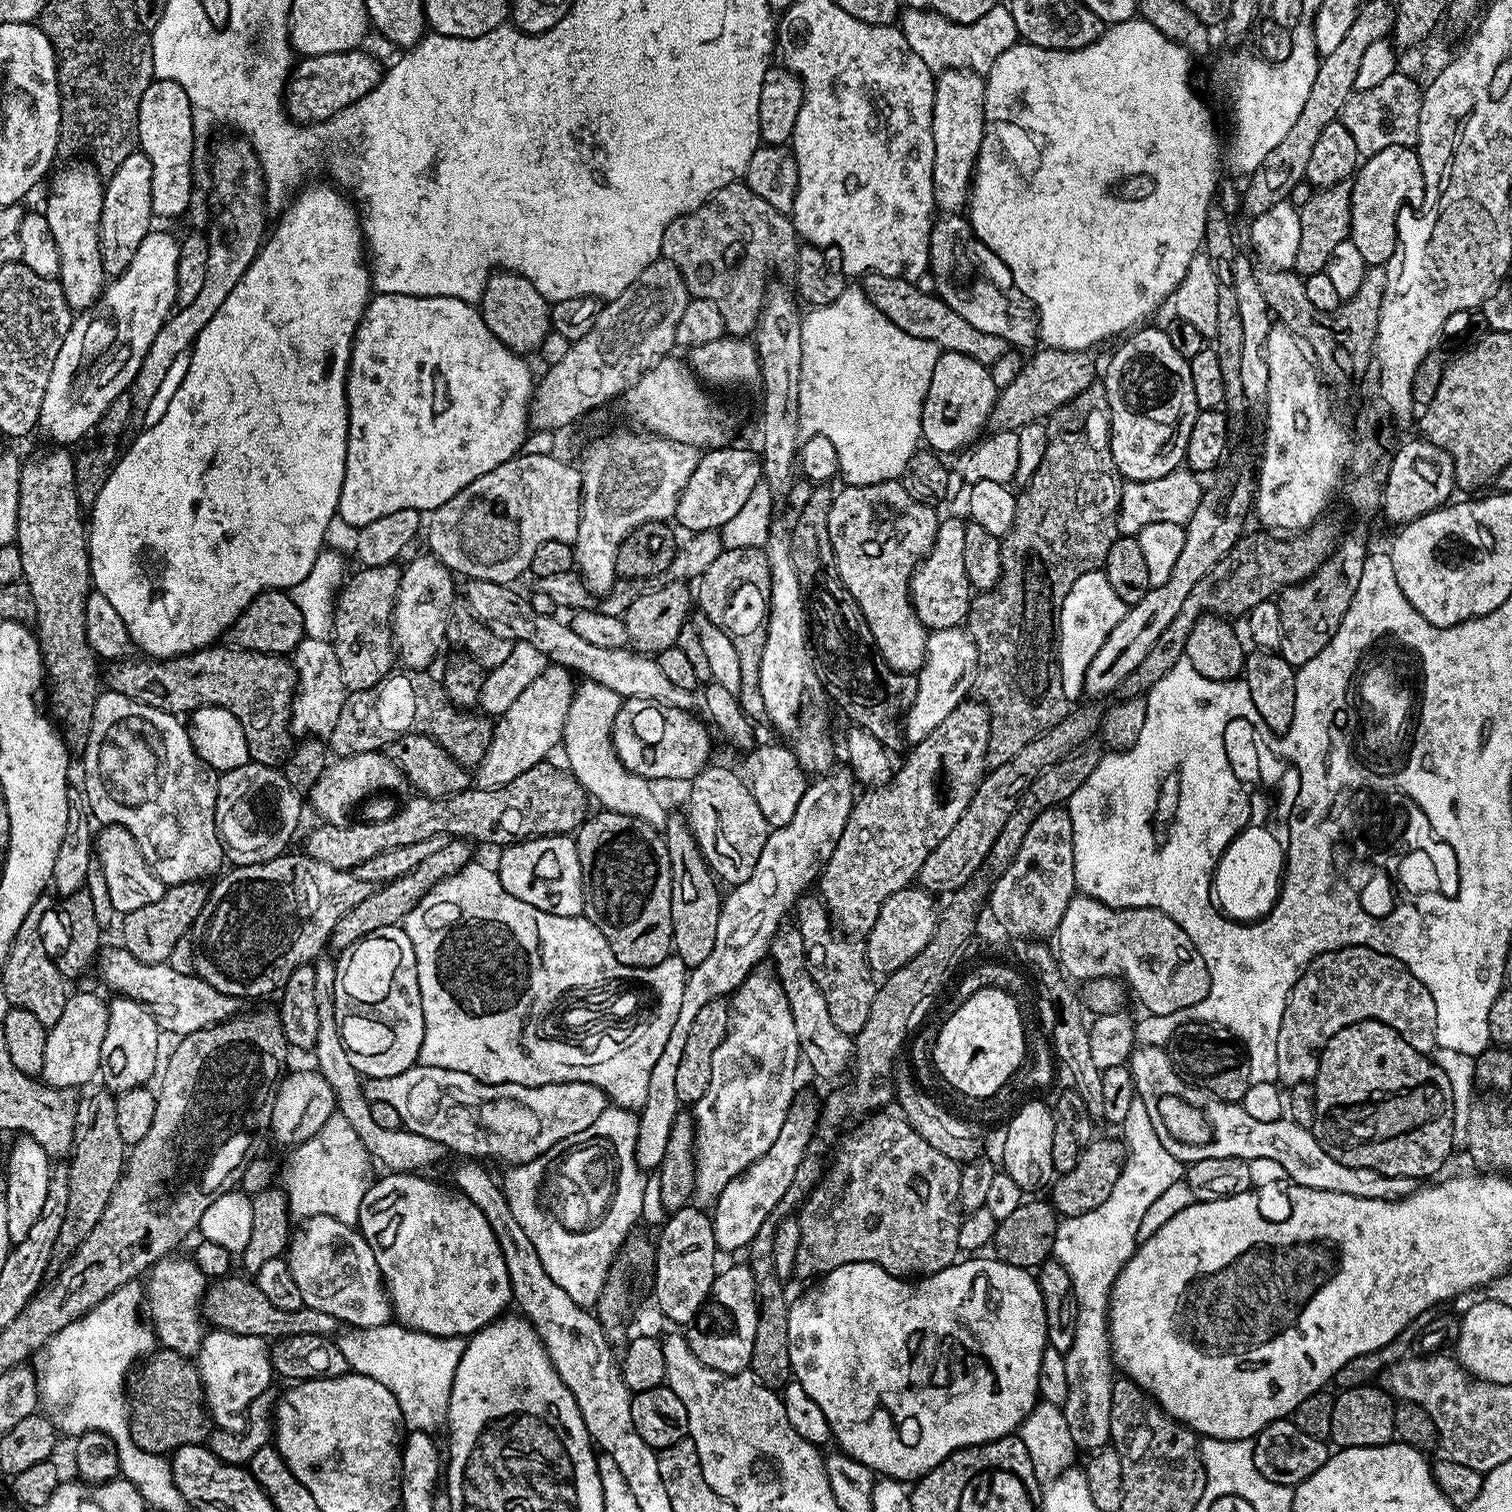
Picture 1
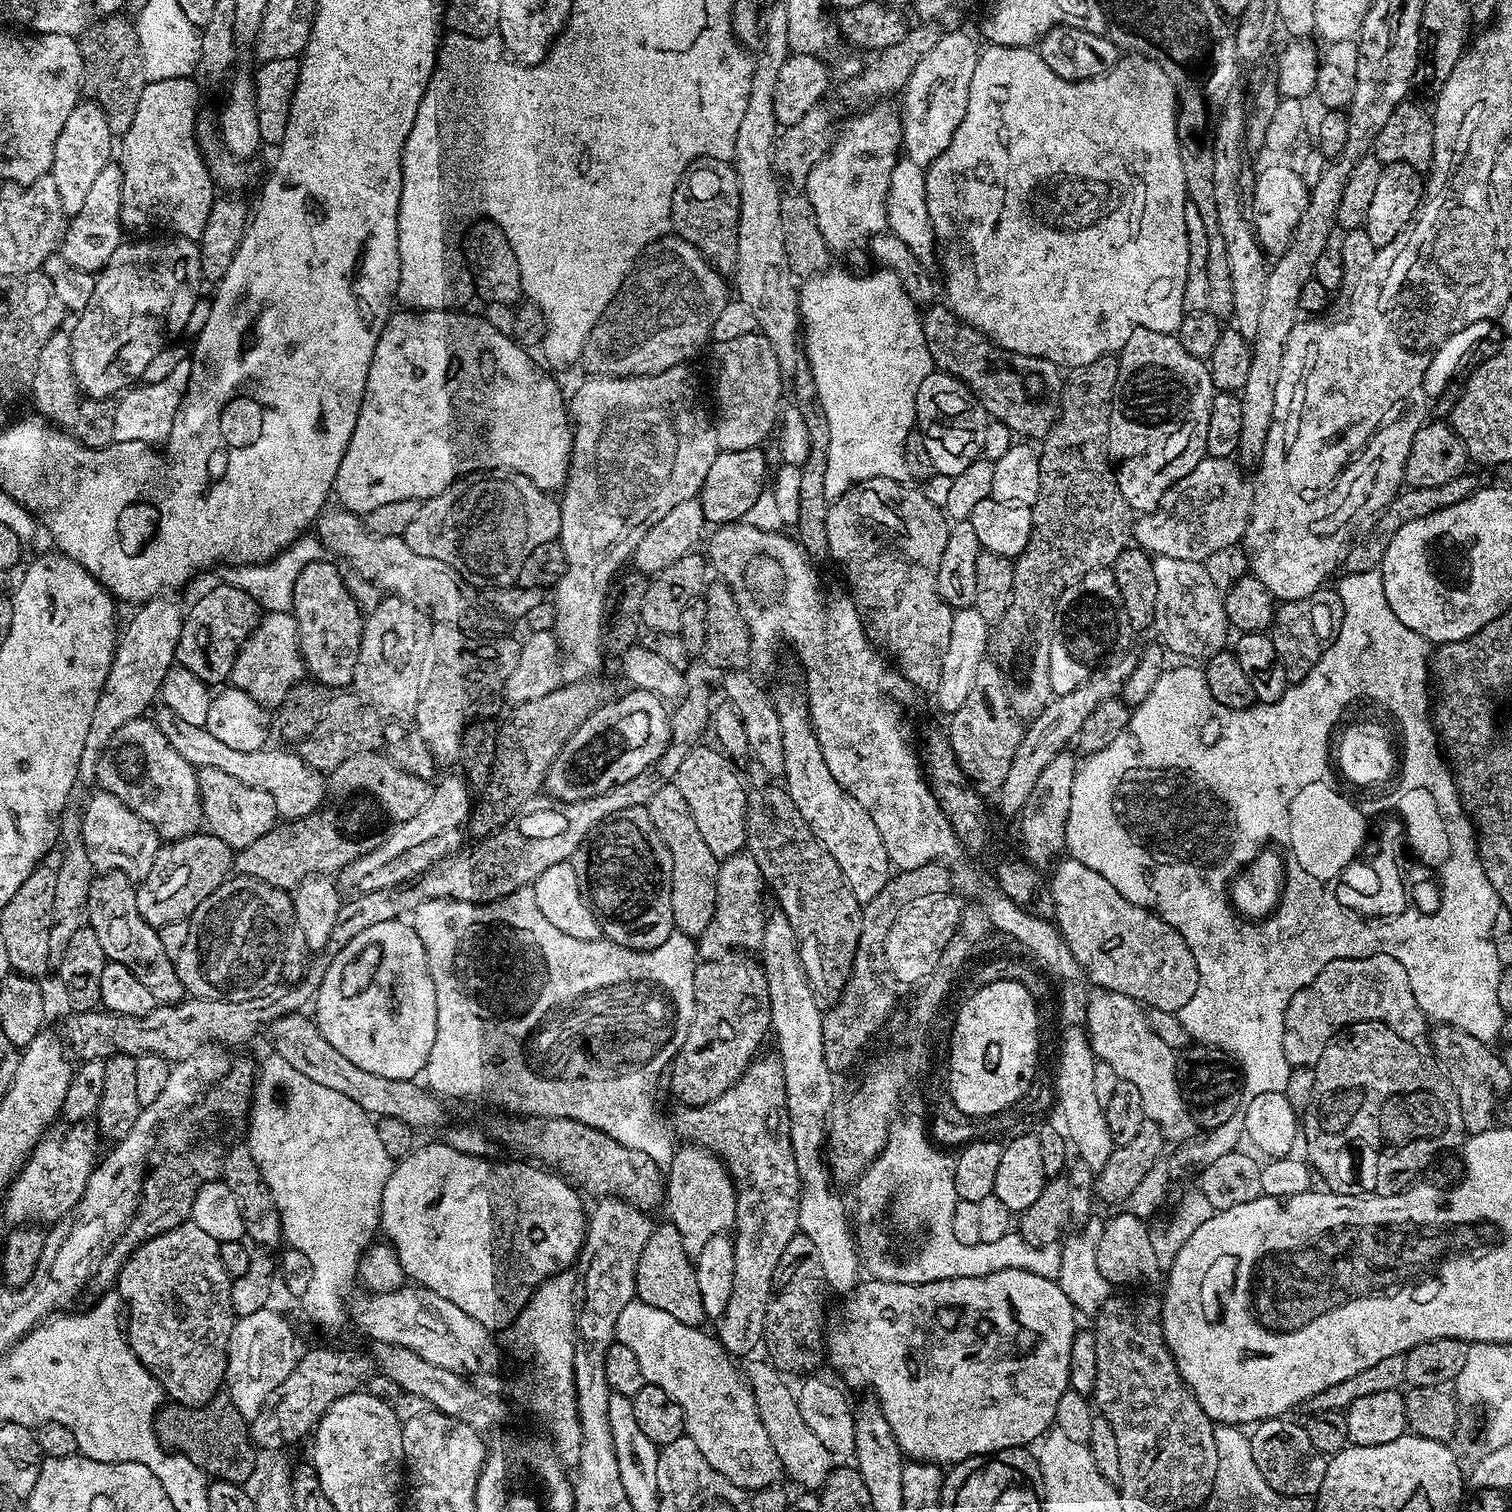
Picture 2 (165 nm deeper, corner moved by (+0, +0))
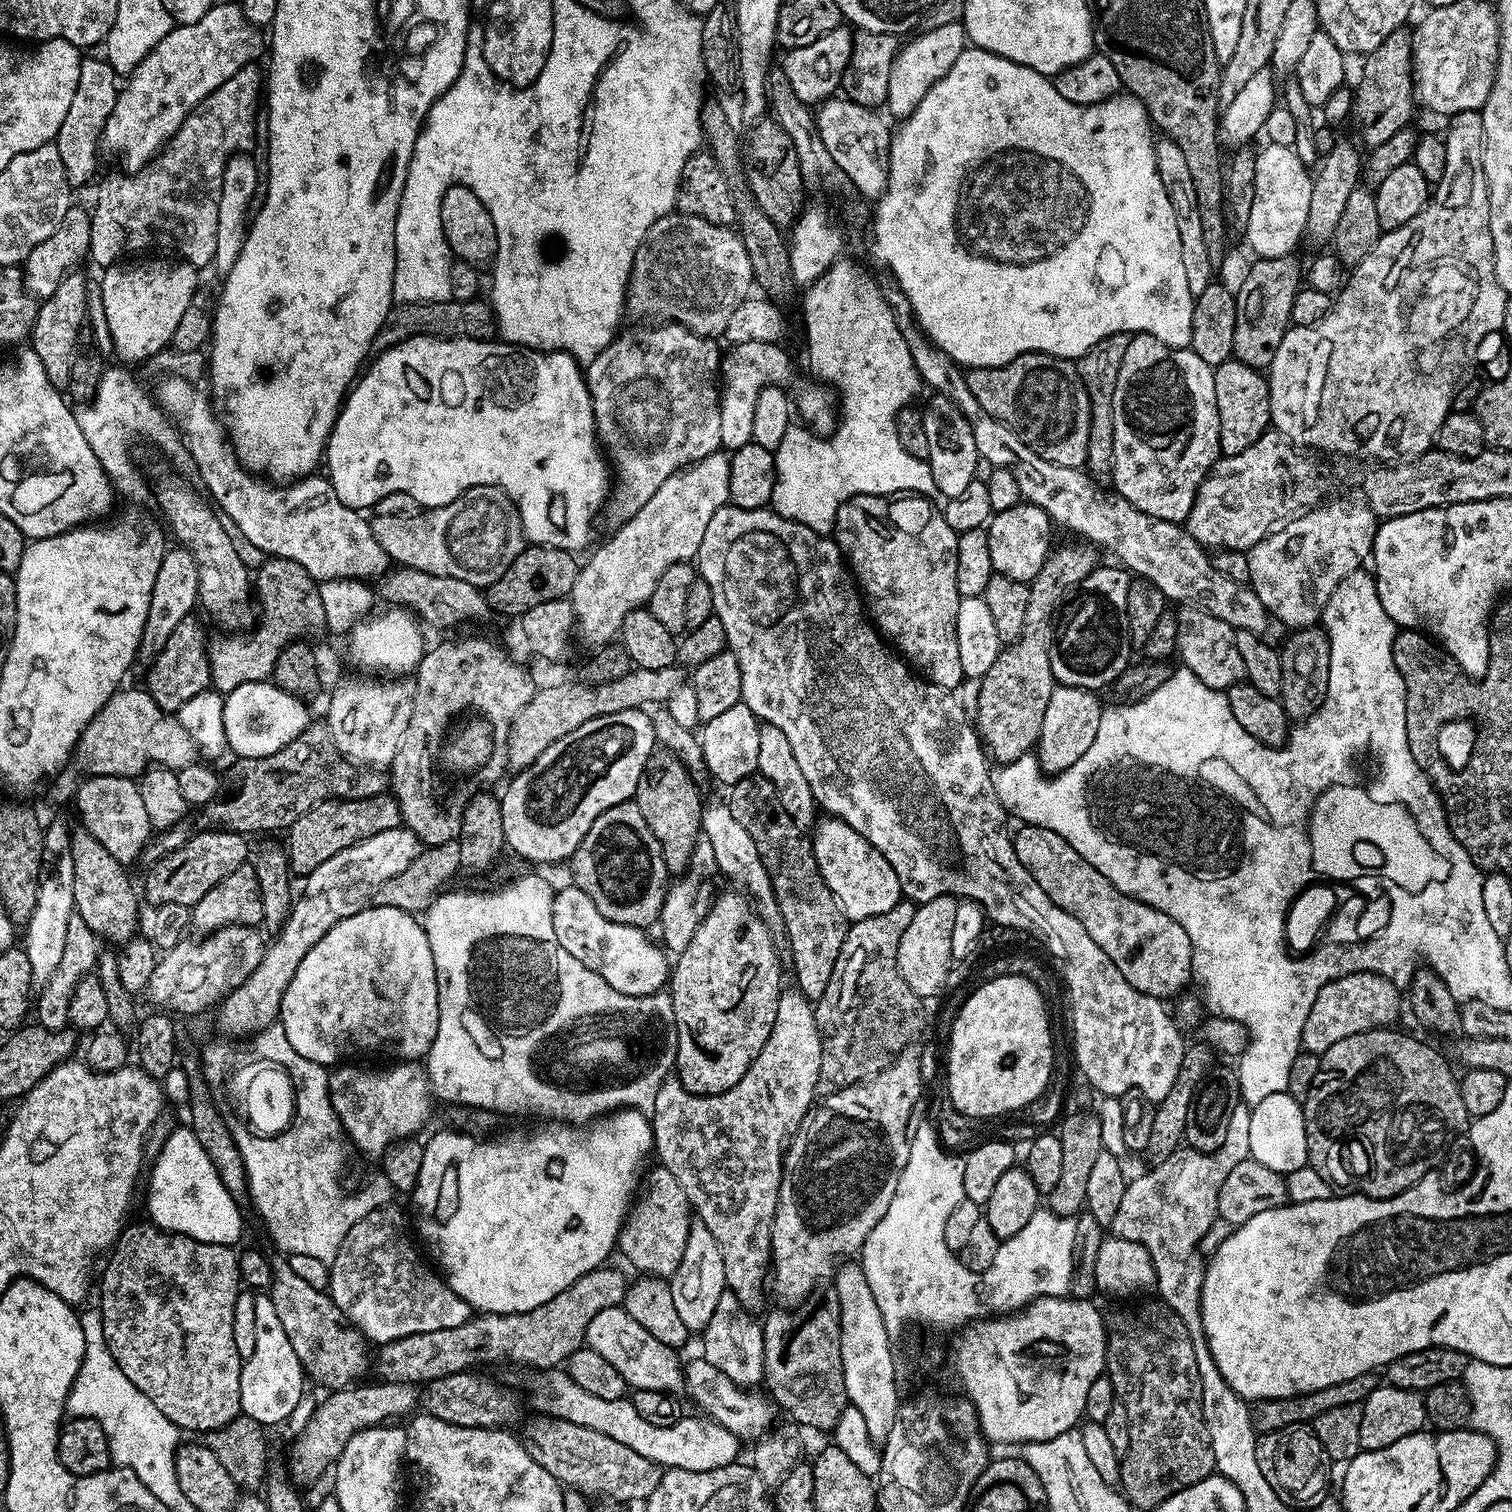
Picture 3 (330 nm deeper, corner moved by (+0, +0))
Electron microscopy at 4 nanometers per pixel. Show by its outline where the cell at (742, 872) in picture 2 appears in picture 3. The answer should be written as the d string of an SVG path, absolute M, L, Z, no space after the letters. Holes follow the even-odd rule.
M701 838L696 841L687 872L679 878L673 879L667 885L664 894L664 905L660 911L658 929L660 928L661 934L664 935L662 944L669 953L678 954L682 950L686 950L686 946L690 946L690 938L694 938L694 934L701 931L704 919L707 918L708 912L713 906L714 897L717 895L716 884L712 881L715 876L718 876L718 869L714 846L710 846L708 840Z

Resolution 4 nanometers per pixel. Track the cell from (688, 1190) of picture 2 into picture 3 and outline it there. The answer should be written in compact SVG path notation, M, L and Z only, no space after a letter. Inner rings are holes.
M693 1223L686 1238L682 1262L670 1278L670 1283L674 1294L674 1310L678 1310L678 1318L682 1318L682 1324L688 1328L689 1333L703 1333L704 1327L714 1314L714 1309L718 1307L718 1298L722 1298L726 1290L726 1266L722 1250L718 1250L714 1234L710 1234L710 1230L704 1224Z

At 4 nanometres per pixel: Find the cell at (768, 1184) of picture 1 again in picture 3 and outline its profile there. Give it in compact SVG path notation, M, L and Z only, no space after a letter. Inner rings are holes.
M725 1290L702 1333L702 1359L741 1386L756 1386L764 1380L764 1330L761 1321L756 1319L753 1313L744 1309L731 1290Z

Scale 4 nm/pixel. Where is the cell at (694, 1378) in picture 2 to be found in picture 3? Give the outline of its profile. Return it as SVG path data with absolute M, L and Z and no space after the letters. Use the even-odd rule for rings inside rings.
M622 1306L607 1308L602 1310L602 1314L597 1314L594 1322L584 1335L587 1347L593 1348L622 1378L627 1382L629 1389L637 1388L660 1388L663 1392L673 1394L679 1393L682 1388L682 1360L678 1357L677 1349L666 1346L650 1334L650 1330L638 1326L630 1314Z

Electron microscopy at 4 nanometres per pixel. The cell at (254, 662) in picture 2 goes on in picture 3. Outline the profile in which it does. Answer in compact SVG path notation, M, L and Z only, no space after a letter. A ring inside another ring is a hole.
M170 472L161 474L156 488L154 484L154 500L156 496L156 504L161 512L159 515L166 524L168 519L167 527L170 532L172 527L173 534L180 539L177 541L188 549L198 566L199 607L204 607L224 630L244 630L240 629L244 627L247 629L254 620L253 605L252 608L248 605L248 596L250 600L250 593L254 588L250 569L240 562L238 551L234 550L229 535L222 530L216 517L217 509L197 492L182 477Z

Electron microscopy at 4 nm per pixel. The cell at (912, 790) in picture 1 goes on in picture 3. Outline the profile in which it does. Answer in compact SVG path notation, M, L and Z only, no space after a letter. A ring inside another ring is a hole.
M1086 542L1078 543L1080 544L1055 547L1049 553L1046 562L1043 563L1042 570L1029 583L1022 634L1019 635L1018 639L1011 641L1001 649L999 657L979 681L978 710L976 716L974 712L974 726L987 753L999 765L1015 763L1018 758L1027 755L1040 738L1043 715L1056 685L1053 671L1050 670L1049 658L1049 650L1055 636L1056 615L1067 597L1066 592L1068 590L1070 592L1071 588L1079 587L1079 584L1093 572L1099 563L1099 551L1093 545Z

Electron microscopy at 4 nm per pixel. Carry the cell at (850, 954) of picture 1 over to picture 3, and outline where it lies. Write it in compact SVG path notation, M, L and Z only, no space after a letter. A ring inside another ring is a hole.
M753 774L742 778L730 788L726 797L728 809L738 818L738 822L749 831L751 838L757 843L758 854L765 863L769 872L770 882L773 883L774 894L777 904L781 908L781 916L784 919L784 932L788 936L788 944L792 952L792 962L794 964L795 985L801 993L808 997L809 1001L818 1001L826 984L832 976L835 960L838 958L840 947L845 942L848 933L849 921L846 919L843 909L836 896L831 892L829 886L823 881L822 874L819 873L818 862L812 853L812 842L807 835L802 834L802 830L792 819L786 810L782 810L782 802L778 802L776 791L768 783L766 777Z

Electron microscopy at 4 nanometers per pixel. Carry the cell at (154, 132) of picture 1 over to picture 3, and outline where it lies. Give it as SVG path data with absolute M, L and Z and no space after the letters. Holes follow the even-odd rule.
M255 63L247 64L234 78L222 82L218 90L212 93L197 106L191 114L182 122L182 126L171 136L168 143L140 169L139 172L123 174L124 176L108 176L100 184L100 193L96 196L96 209L91 209L92 233L90 234L90 246L88 256L94 263L100 264L101 269L112 267L113 264L123 261L127 252L136 252L141 248L144 254L167 254L172 258L179 258L181 261L193 264L198 270L204 270L207 264L211 265L216 259L216 247L218 246L218 202L222 198L222 174L226 170L228 159L237 154L244 154L249 151L248 147L256 140L256 111L262 108L262 93L266 88L266 76L263 71L256 69Z

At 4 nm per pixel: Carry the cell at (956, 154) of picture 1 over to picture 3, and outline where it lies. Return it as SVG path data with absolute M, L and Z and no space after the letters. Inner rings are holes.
M950 22L946 26L930 28L921 33L921 36L913 35L913 40L901 47L892 64L886 101L889 117L907 118L918 106L920 99L928 93L930 86L941 80L950 70L950 66L954 66L954 62L958 62L958 58L964 53L966 33L961 22Z

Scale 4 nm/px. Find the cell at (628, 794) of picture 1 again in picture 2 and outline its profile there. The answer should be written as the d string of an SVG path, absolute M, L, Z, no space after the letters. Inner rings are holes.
M681 362L674 365L670 370L665 372L655 372L654 374L642 374L641 376L598 376L589 375L589 380L584 380L576 388L576 393L570 396L570 419L572 422L572 457L568 460L568 479L564 482L562 489L562 499L560 505L560 534L558 543L566 554L566 574L554 585L556 600L554 599L554 635L559 643L560 651L564 657L562 660L562 676L565 681L580 681L585 678L592 678L600 668L600 663L606 659L604 646L604 635L606 625L606 610L604 614L604 603L608 600L608 587L612 584L612 579L616 576L616 571L623 566L626 561L635 552L638 542L678 502L697 499L700 487L706 482L706 473L710 471L710 466L714 462L716 453L721 451L716 441L715 426L713 417L709 409L704 409L700 405L700 396L696 393L696 376L688 369L687 363Z

